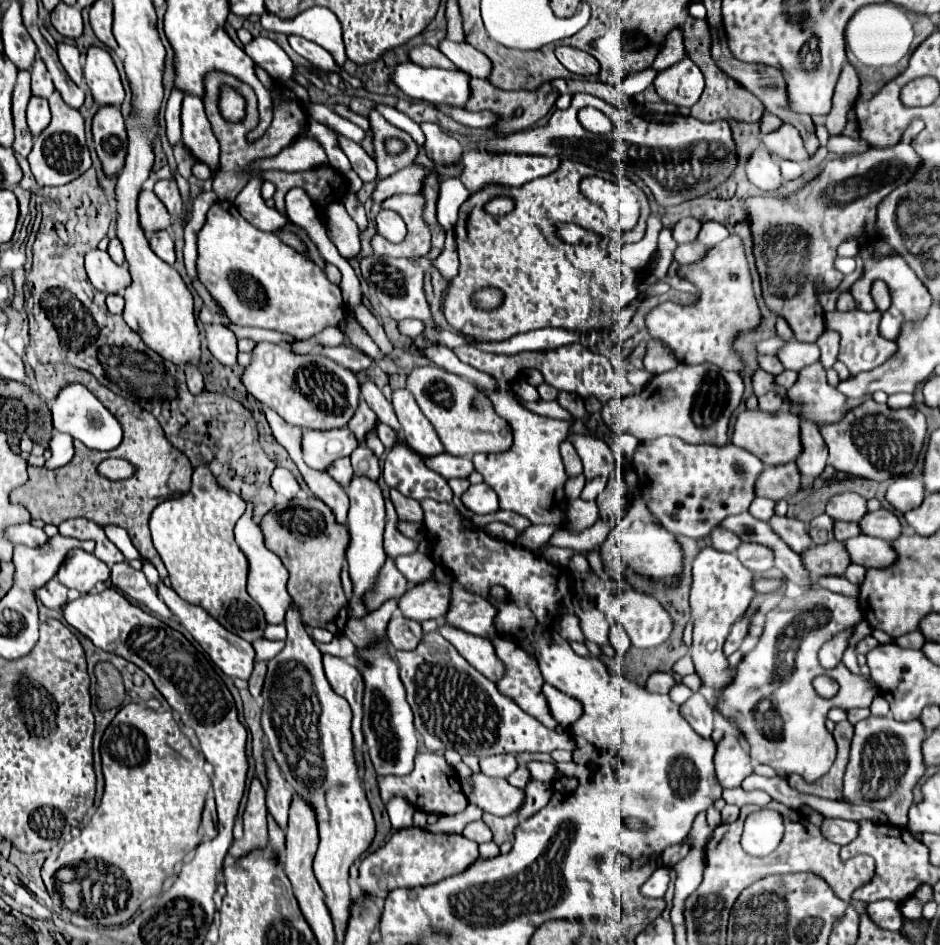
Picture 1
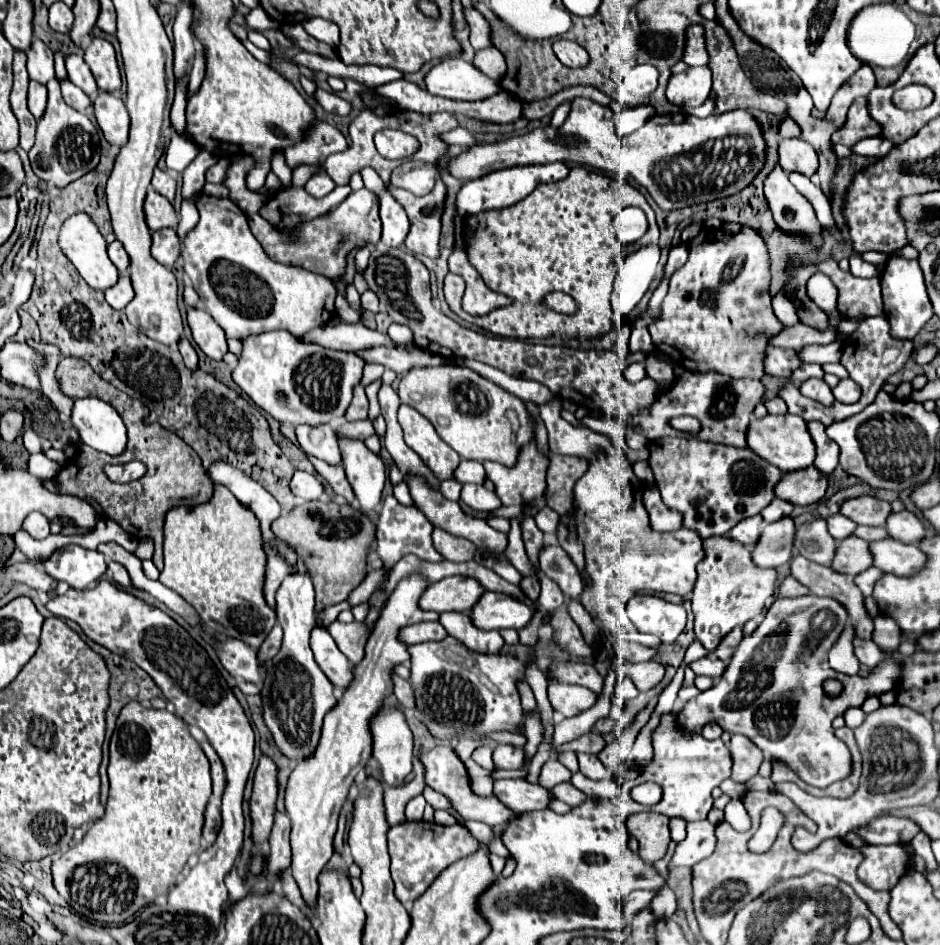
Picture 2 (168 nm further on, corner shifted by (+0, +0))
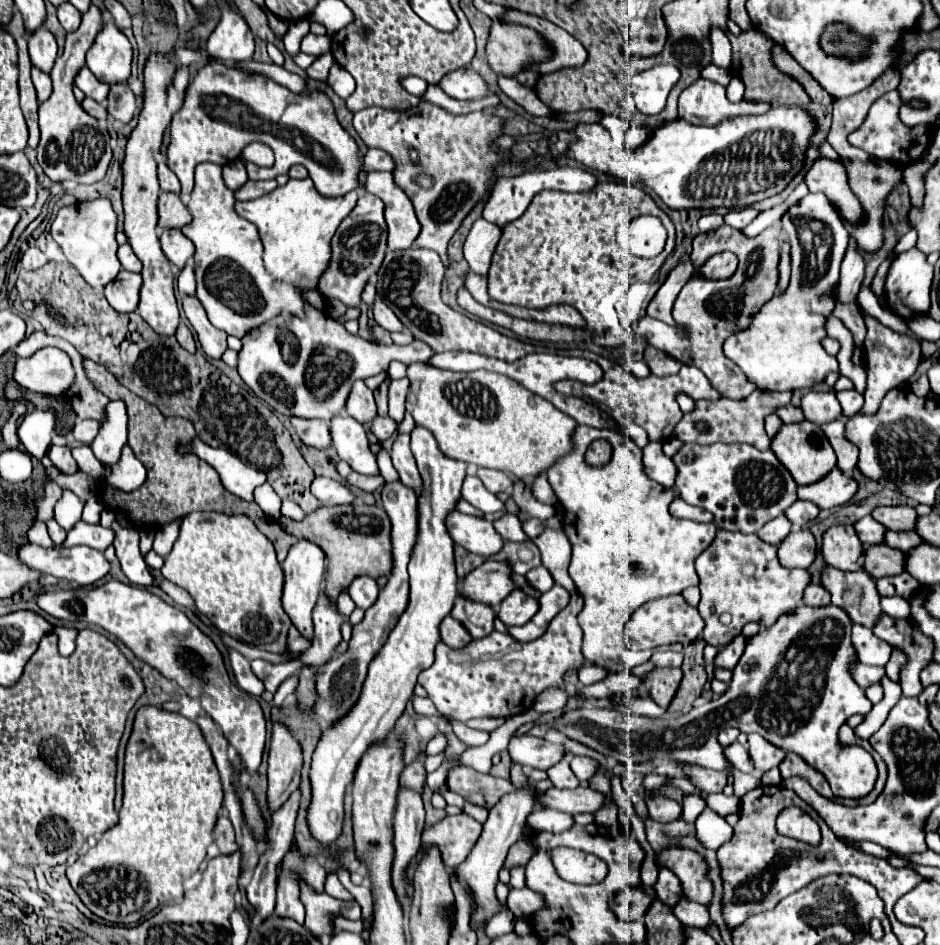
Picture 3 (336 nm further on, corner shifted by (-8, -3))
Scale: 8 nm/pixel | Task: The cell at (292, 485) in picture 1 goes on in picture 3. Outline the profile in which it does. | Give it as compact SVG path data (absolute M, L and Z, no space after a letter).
M316 477L310 485L310 491L322 505L344 505L354 501L354 495L344 483L338 483L328 477Z

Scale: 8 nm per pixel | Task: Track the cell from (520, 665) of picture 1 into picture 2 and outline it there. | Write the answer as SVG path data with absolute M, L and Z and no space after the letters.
M532 712L532 714L528 714L526 718L524 718L524 726L526 726L526 746L524 746L524 750L526 750L526 758L530 760L534 754L536 754L536 748L538 748L538 744L542 742L542 724L540 724L540 716L538 716L538 712Z

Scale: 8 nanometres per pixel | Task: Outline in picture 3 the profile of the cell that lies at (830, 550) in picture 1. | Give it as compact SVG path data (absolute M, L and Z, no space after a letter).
M884 543L872 545L864 551L864 565L862 567L874 579L898 575L904 571L904 553L898 549L892 549Z

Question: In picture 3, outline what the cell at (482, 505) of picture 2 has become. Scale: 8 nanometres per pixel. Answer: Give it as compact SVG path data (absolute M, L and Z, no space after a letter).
M474 475L466 477L466 481L462 485L462 497L470 505L474 505L476 509L480 509L484 513L496 513L496 511L500 511L504 507L504 503L494 493L490 493L482 485L482 481L478 477L474 477Z

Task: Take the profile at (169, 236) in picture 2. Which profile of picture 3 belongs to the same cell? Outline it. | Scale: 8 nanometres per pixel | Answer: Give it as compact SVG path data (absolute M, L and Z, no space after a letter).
M166 229L160 237L162 251L164 255L178 267L182 269L186 261L194 255L194 243L182 235L180 229Z

